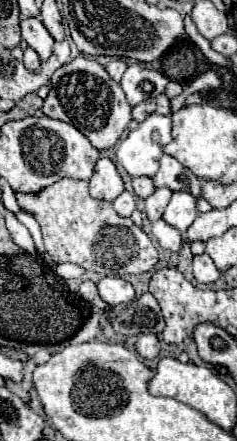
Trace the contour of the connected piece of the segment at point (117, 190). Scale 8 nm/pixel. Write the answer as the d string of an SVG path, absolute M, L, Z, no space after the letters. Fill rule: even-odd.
M103 157L95 165L95 173L89 181L89 193L95 199L113 201L123 193L123 181L115 169L115 163L109 157Z

